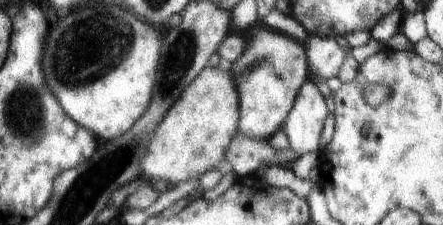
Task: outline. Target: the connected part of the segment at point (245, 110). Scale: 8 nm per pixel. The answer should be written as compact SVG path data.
M257 27L246 39L246 51L229 66L238 93L238 132L252 139L268 140L282 129L304 82L311 76L303 43L272 27Z

